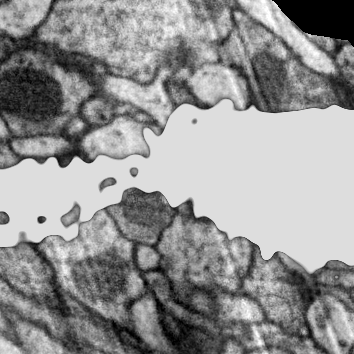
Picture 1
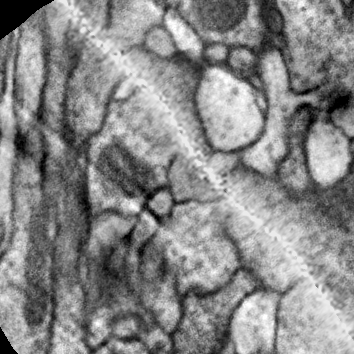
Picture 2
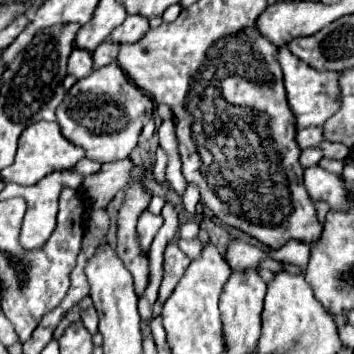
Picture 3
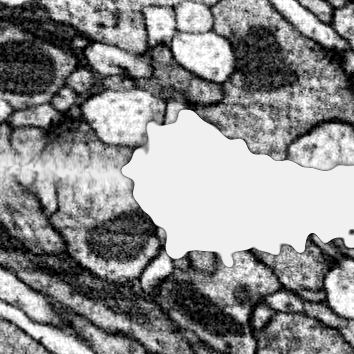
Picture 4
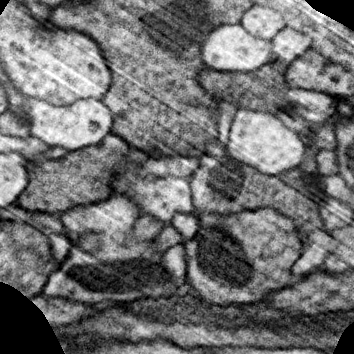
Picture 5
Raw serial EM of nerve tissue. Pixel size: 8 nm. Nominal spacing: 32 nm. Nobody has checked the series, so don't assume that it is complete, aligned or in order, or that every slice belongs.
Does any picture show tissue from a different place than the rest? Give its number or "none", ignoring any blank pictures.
3

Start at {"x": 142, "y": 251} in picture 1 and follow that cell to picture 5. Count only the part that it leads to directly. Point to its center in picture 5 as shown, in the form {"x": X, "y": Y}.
{"x": 186, "y": 225}

